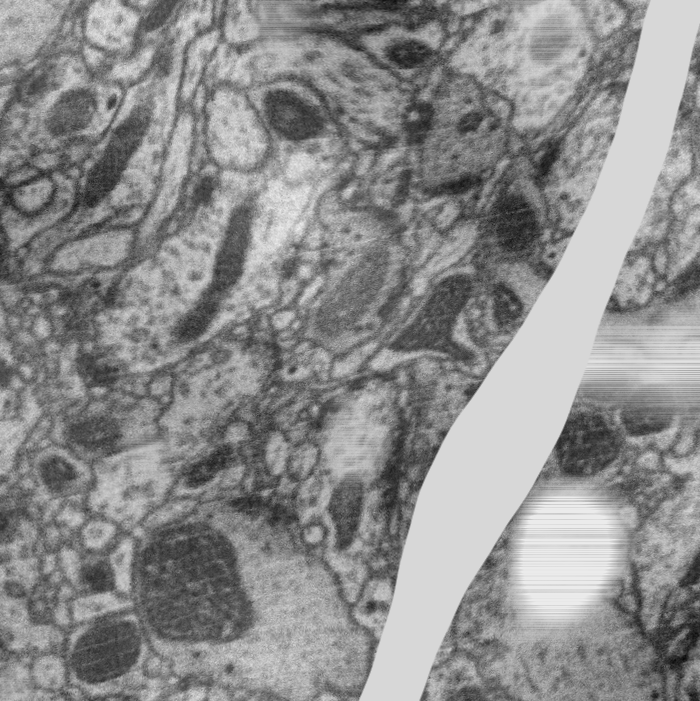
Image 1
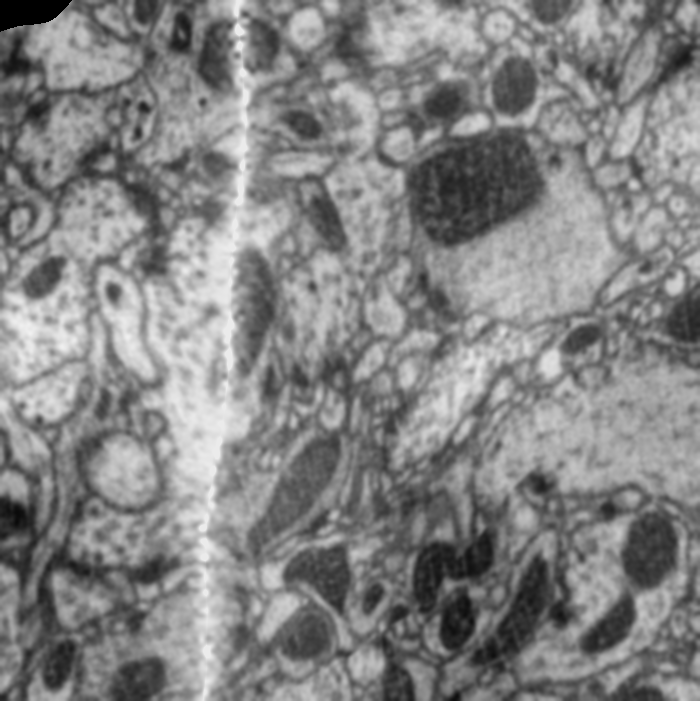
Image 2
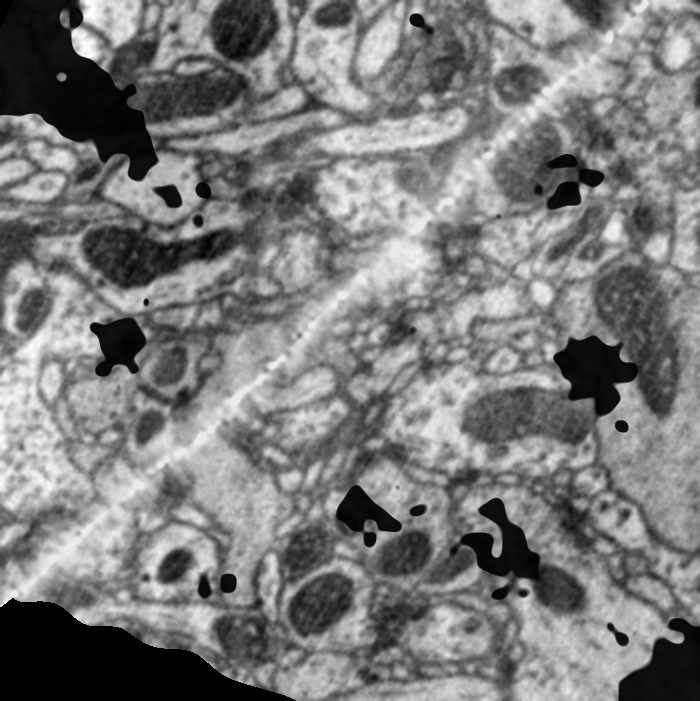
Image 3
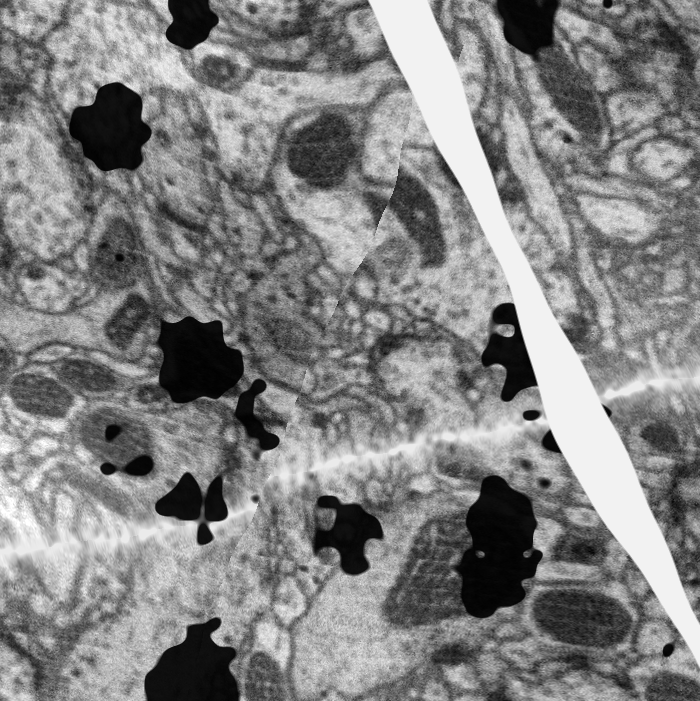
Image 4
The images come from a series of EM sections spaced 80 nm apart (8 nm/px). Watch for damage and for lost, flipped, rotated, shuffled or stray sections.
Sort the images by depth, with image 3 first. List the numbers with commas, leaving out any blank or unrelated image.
3, 4, 1, 2

